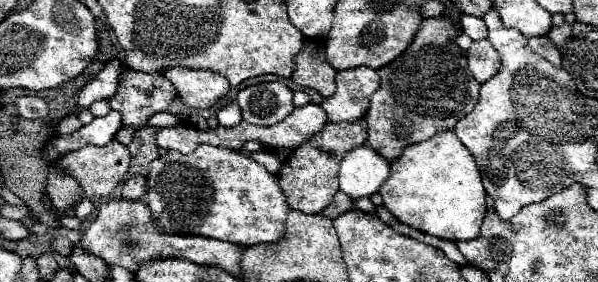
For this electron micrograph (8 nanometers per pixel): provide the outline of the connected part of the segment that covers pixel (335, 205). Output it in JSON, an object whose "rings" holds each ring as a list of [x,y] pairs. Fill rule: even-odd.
{"rings":[[[338,192],[338,194],[334,196],[332,204],[330,204],[330,206],[326,206],[326,208],[322,210],[322,216],[328,216],[328,218],[338,218],[340,214],[348,212],[348,210],[350,210],[350,206],[352,206],[352,200],[350,200],[346,194]]]}

